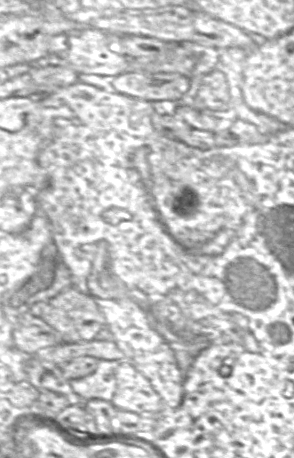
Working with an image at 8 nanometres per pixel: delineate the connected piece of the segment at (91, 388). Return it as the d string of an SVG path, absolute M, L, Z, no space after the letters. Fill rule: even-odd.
M99 360L93 373L82 378L69 380L73 391L84 401L97 398L111 402L117 388L115 369L119 362Z

